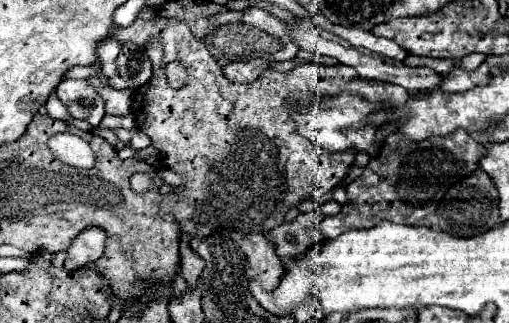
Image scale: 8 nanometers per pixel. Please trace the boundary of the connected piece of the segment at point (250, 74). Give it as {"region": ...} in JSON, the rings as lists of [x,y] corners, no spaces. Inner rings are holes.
{"region":[[[254,58],[250,62],[230,62],[228,66],[224,66],[224,74],[234,82],[254,82],[260,72],[264,72],[270,64],[272,60],[268,58]]]}

